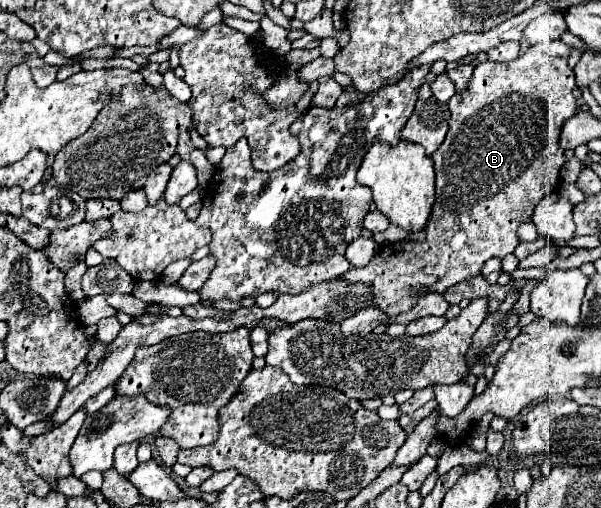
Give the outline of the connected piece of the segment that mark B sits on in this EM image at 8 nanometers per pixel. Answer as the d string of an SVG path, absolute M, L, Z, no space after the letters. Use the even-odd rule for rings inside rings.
M564 43L530 45L518 59L510 63L484 61L474 69L474 81L462 93L448 101L450 129L444 143L434 151L436 167L436 199L430 213L430 223L424 227L424 241L396 241L382 245L366 267L352 267L342 277L348 283L372 287L372 307L378 307L388 317L410 311L418 297L426 293L444 293L448 287L480 275L490 257L504 257L520 243L518 227L532 221L538 201L560 187L560 167L564 151L558 147L558 135L566 119L576 113L572 89L576 85L574 71L568 67L570 47ZM426 287L424 293L418 293Z

